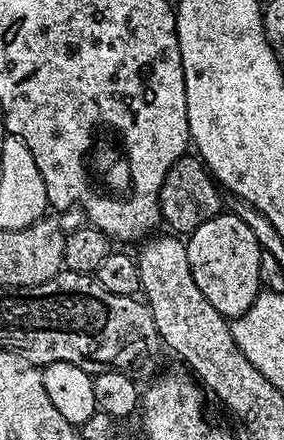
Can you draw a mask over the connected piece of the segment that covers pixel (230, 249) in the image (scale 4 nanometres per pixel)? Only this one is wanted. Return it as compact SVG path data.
M221 214L202 222L198 230L187 237L188 266L194 286L202 292L206 302L225 318L241 316L248 310L262 291L260 282L260 243L254 238L254 230L242 222L239 214Z

